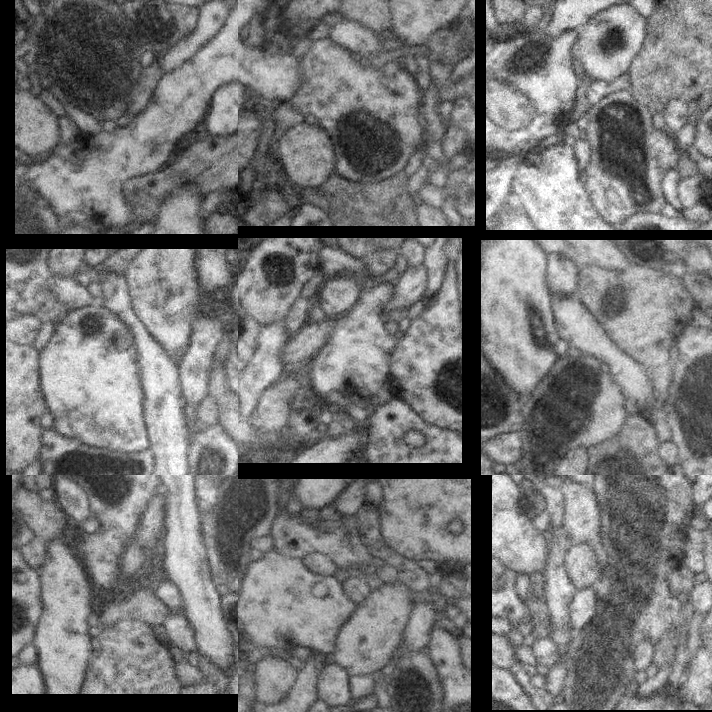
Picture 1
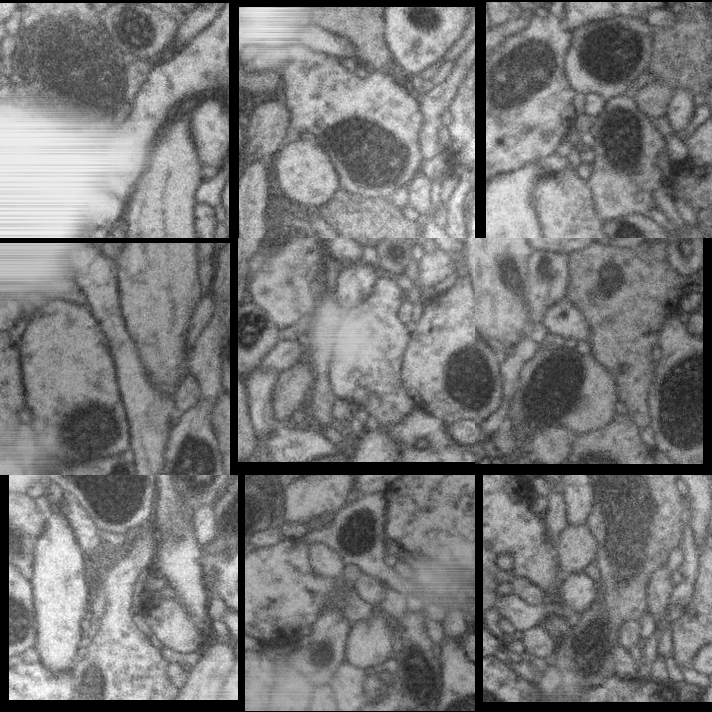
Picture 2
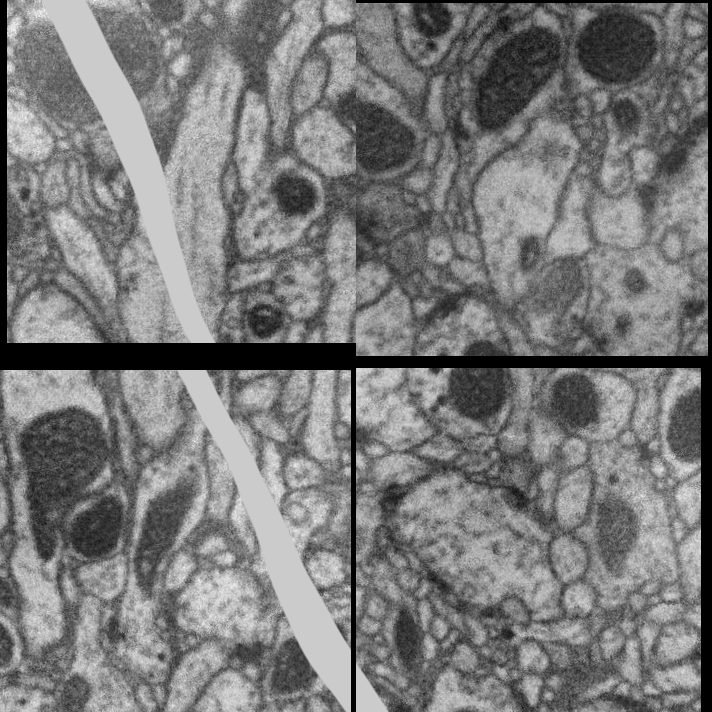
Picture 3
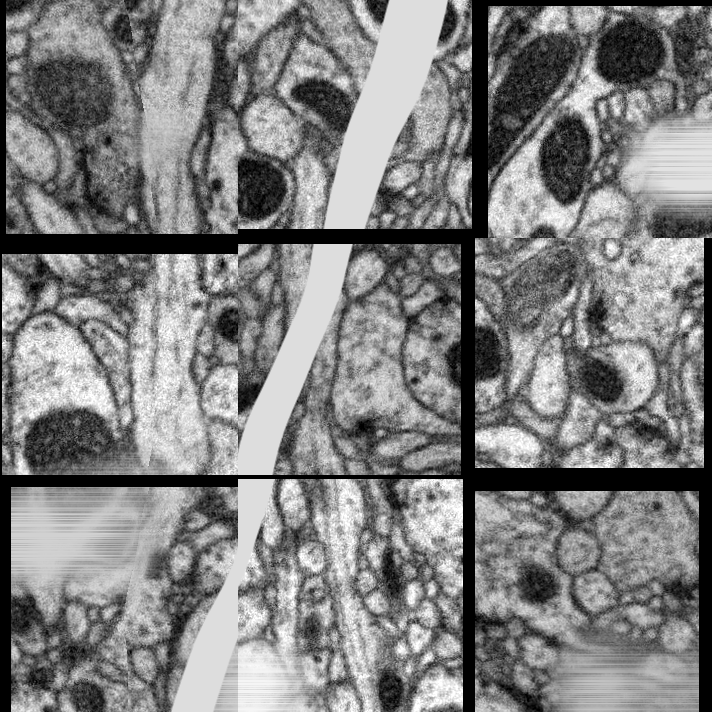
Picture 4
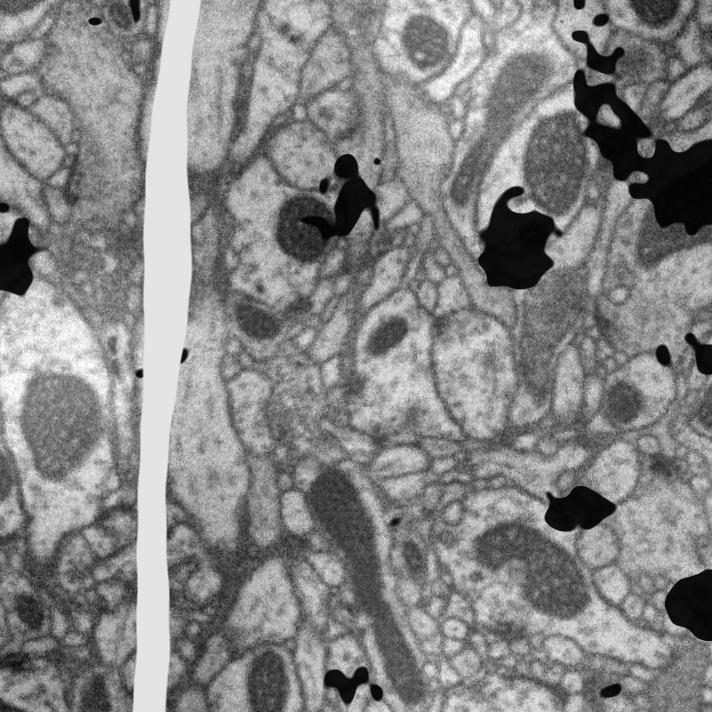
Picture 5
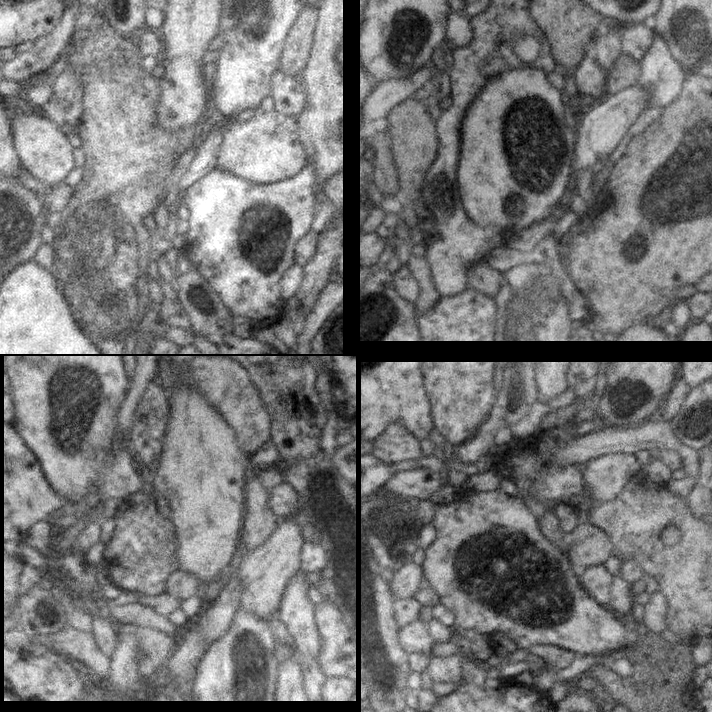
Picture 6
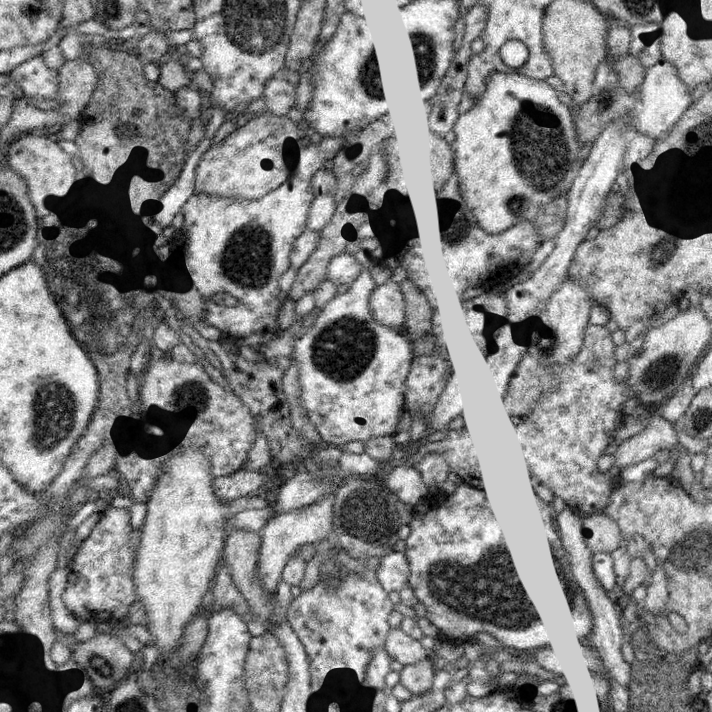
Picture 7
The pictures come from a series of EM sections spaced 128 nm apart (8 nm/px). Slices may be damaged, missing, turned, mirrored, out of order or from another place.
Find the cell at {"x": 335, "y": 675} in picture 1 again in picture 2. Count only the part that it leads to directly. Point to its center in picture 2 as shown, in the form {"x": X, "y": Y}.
{"x": 348, "y": 683}

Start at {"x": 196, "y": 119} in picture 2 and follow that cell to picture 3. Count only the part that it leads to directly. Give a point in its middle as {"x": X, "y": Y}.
{"x": 283, "y": 200}

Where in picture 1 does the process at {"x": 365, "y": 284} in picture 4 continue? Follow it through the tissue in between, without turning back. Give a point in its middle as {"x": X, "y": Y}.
{"x": 340, "y": 294}

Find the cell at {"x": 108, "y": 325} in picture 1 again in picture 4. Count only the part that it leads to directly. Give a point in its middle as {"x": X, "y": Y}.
{"x": 68, "y": 444}

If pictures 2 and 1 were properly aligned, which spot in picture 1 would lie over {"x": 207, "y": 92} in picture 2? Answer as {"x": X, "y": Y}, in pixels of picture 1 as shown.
{"x": 230, "y": 85}

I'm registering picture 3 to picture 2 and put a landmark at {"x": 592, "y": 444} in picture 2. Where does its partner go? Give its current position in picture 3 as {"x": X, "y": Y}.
{"x": 599, "y": 462}

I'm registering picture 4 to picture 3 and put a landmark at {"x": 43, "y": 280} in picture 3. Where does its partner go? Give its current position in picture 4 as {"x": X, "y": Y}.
{"x": 51, "y": 315}

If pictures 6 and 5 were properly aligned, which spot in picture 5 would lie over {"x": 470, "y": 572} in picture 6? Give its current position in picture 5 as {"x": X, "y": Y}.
{"x": 486, "y": 569}

